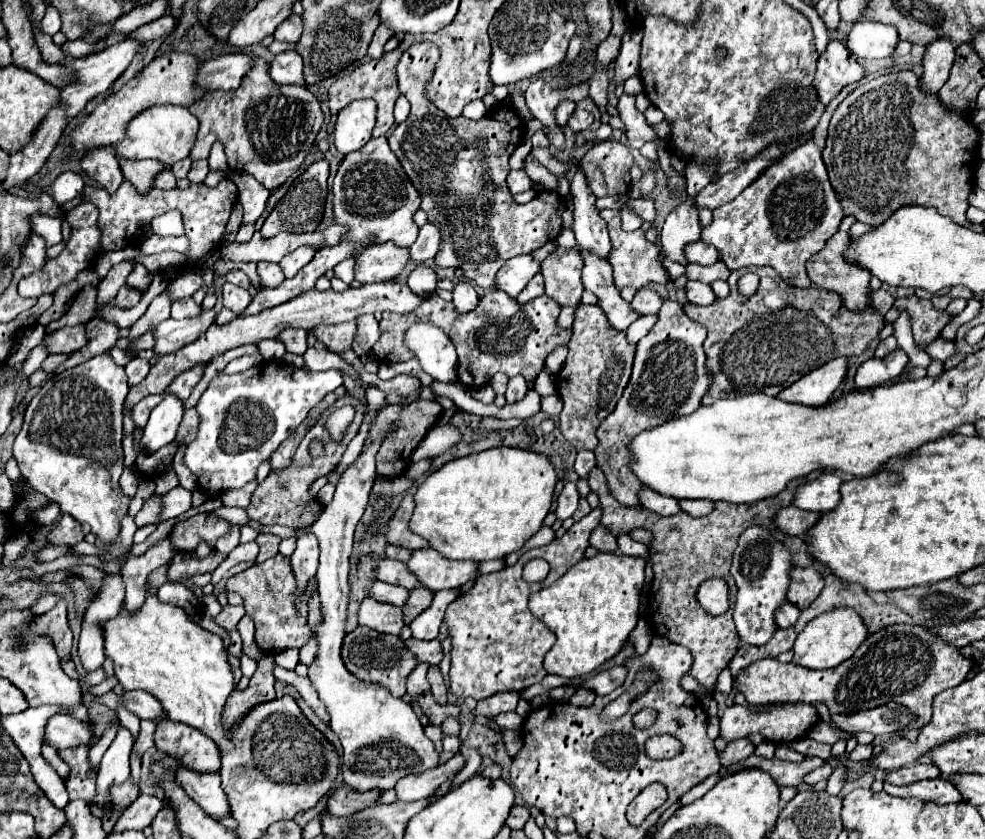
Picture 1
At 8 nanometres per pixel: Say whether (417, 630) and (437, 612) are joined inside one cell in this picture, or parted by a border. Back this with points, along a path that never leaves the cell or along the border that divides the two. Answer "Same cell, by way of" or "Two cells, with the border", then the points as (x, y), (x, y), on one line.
Same cell, by way of (426, 620)

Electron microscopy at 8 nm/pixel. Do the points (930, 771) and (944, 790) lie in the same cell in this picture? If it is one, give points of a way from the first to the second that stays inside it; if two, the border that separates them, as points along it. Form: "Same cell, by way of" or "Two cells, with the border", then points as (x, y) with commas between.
Two cells, with the border (884, 782), (888, 782), (892, 785), (897, 786), (906, 786), (911, 785), (912, 783), (917, 783), (918, 781), (938, 778)

